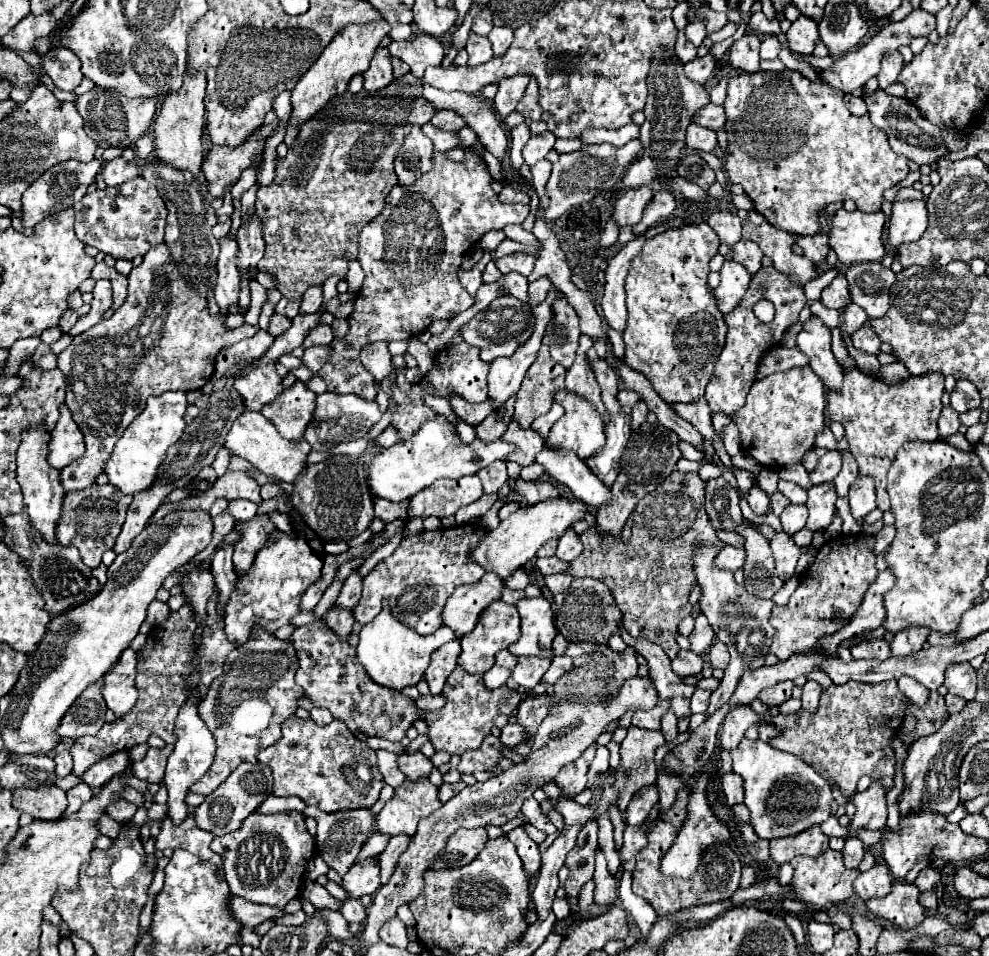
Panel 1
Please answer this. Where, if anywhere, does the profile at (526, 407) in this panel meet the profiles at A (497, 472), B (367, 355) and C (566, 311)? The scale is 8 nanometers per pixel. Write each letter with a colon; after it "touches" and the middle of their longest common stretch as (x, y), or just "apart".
A: apart
B: apart
C: touches (553, 358)

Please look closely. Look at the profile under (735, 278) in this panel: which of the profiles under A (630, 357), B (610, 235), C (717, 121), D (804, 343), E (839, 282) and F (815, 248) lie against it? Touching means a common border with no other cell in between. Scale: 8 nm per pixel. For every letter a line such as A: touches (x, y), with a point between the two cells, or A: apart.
A: touches (717, 303)
B: apart
C: apart
D: apart
E: apart
F: apart

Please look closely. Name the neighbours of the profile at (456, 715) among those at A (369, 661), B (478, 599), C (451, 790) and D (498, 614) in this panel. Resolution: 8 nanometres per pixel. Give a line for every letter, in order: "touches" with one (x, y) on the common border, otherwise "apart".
A: apart
B: apart
C: apart
D: touches (467, 671)

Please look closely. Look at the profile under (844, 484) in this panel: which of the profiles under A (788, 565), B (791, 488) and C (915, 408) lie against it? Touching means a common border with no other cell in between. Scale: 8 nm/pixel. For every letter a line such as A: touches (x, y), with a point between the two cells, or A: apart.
A: apart
B: apart
C: touches (855, 461)

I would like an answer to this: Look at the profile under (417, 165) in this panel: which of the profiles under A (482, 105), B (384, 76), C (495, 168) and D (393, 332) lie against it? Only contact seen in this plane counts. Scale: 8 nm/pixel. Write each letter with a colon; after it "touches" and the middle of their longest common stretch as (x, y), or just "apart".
A: apart
B: apart
C: apart
D: touches (421, 176)

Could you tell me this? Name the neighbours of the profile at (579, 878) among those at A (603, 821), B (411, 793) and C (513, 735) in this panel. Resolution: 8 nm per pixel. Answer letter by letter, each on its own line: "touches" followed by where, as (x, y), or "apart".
A: touches (598, 833)
B: apart
C: apart

